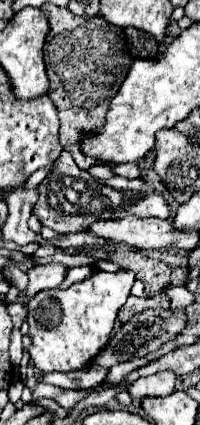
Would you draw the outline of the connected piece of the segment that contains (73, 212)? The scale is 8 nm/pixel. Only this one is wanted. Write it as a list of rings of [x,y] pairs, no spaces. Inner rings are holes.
[[[62,151],[60,159],[54,165],[54,171],[40,183],[40,199],[34,207],[34,215],[40,219],[44,227],[50,227],[56,233],[68,235],[68,233],[86,231],[90,223],[94,221],[122,219],[128,215],[168,219],[170,207],[164,195],[152,189],[150,185],[146,185],[142,177],[132,179],[132,181],[124,177],[112,177],[112,179],[102,181],[78,169],[72,155],[68,155],[68,151]]]

